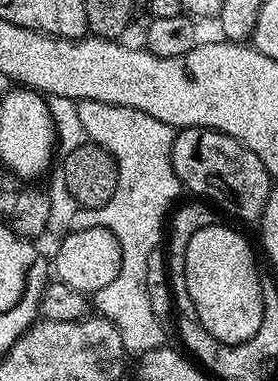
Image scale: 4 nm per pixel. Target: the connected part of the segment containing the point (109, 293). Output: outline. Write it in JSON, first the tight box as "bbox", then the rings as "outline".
{"bbox":[69,100,181,356],"outline":[[[97,100],[76,101],[78,118],[82,121],[88,139],[95,142],[101,148],[105,148],[115,157],[119,179],[117,180],[117,192],[105,204],[96,210],[76,209],[75,215],[69,224],[71,230],[81,230],[85,226],[97,228],[109,228],[113,236],[121,244],[121,272],[117,272],[117,279],[112,280],[105,288],[98,290],[93,296],[93,306],[102,317],[109,319],[121,332],[121,340],[129,354],[141,356],[146,351],[155,350],[164,345],[167,338],[163,330],[164,325],[154,316],[151,308],[151,300],[147,294],[148,257],[154,249],[160,248],[165,238],[165,223],[172,213],[173,207],[180,201],[179,190],[181,183],[171,163],[171,149],[175,143],[176,127],[165,124],[149,112],[141,112],[137,108],[125,108],[117,104],[105,104]]]}

